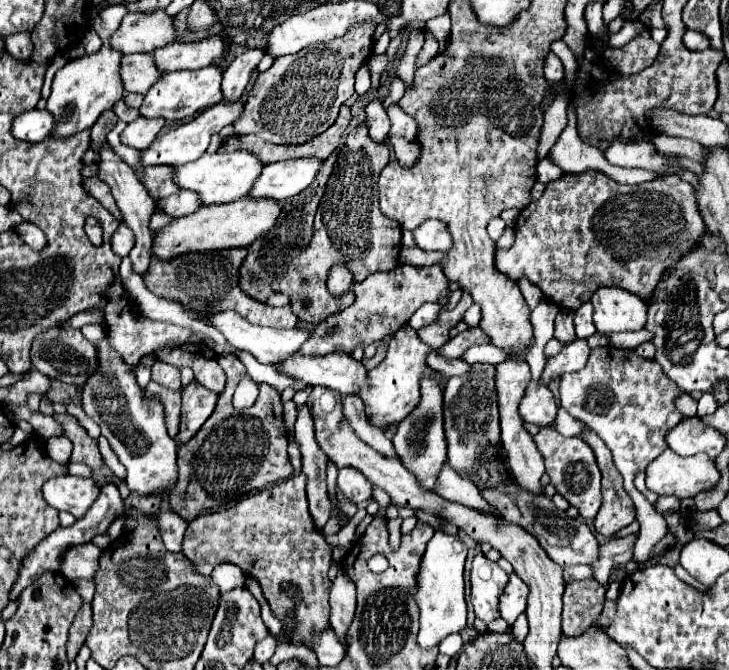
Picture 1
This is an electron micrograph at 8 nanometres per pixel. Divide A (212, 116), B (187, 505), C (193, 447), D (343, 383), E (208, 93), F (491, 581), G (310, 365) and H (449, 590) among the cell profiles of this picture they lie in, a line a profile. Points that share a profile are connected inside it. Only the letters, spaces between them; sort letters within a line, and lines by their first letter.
A
B C
D G
E
F
H

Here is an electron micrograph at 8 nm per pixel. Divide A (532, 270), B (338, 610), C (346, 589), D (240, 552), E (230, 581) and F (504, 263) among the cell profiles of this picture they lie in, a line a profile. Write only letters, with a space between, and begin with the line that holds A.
A F
B C
D
E

